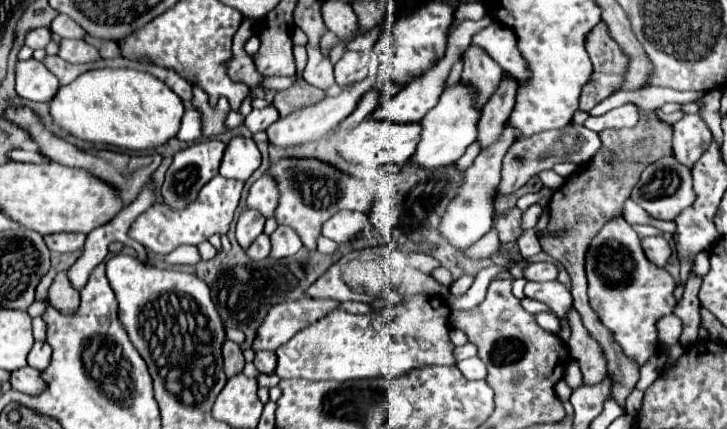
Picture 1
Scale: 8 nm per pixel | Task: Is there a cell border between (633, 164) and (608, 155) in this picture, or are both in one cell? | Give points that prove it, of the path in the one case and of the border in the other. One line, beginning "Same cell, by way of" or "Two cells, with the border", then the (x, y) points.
Same cell, by way of (619, 165)

